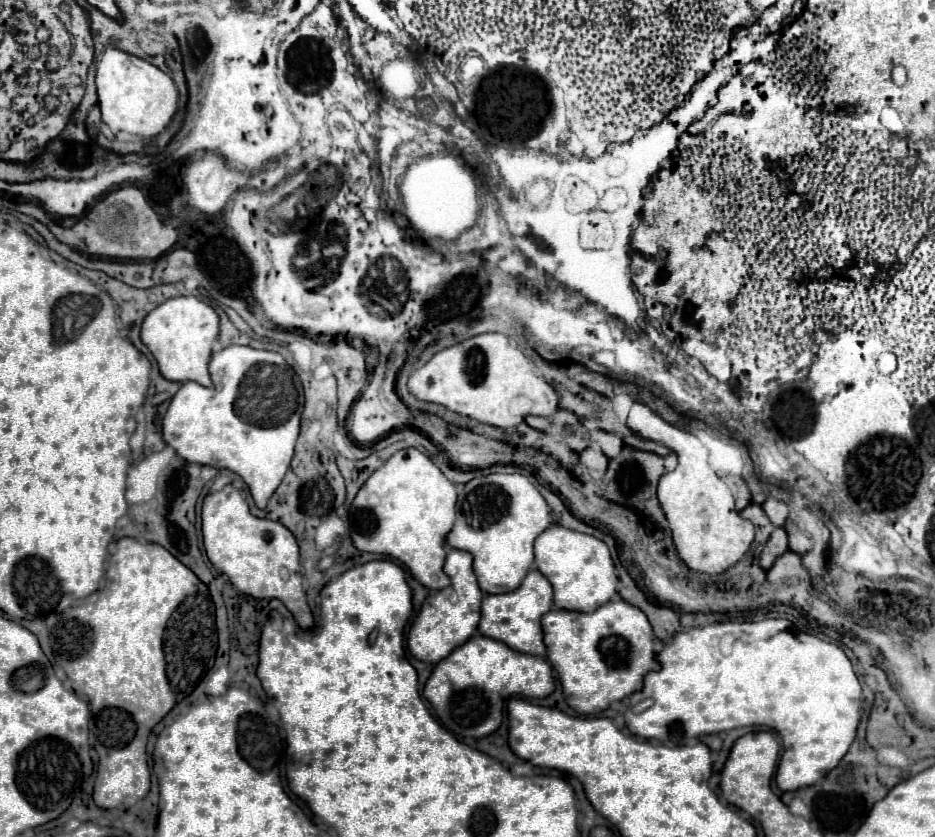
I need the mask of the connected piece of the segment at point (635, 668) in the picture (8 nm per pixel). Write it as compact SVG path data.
M622 598L606 602L592 614L550 610L542 616L542 628L548 660L558 672L564 698L580 714L602 712L612 702L642 690L644 676L660 668L646 614Z

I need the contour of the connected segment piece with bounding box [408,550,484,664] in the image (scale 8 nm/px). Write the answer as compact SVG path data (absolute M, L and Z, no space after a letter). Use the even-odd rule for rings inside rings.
M450 550L446 556L444 572L452 578L452 584L444 590L432 592L426 598L408 632L410 654L428 664L440 662L442 658L446 658L446 654L450 654L450 650L454 650L454 646L462 646L462 642L470 640L476 634L480 622L480 604L484 592L480 590L476 574L472 570L472 554L464 550Z

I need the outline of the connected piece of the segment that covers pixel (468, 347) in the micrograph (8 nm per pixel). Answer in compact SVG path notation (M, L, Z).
M478 334L434 354L410 376L408 390L418 400L442 404L498 428L518 426L528 414L550 416L558 410L556 390L538 376L534 364L504 334Z

